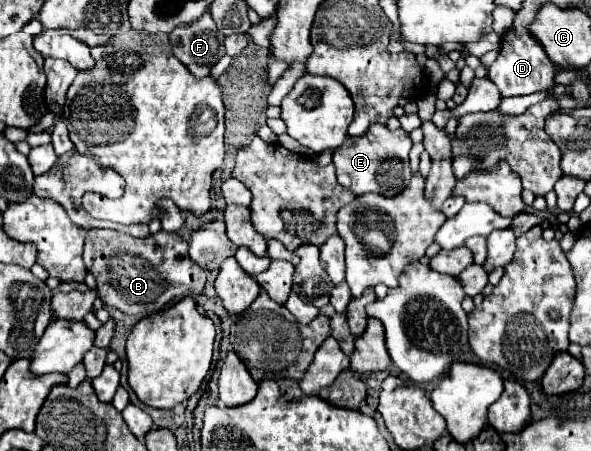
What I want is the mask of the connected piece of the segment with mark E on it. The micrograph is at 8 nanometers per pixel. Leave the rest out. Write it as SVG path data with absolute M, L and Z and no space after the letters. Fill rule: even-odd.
M371 125L365 135L351 137L339 149L335 149L333 163L337 167L337 179L343 187L351 189L355 195L373 191L393 197L401 193L411 179L409 151L411 151L411 139L407 131L403 129L389 131L385 125Z

